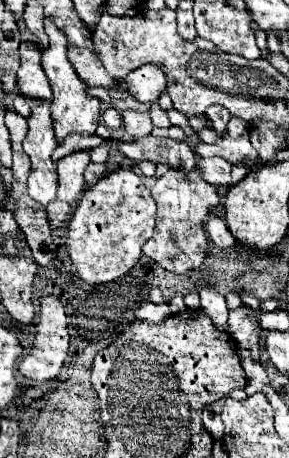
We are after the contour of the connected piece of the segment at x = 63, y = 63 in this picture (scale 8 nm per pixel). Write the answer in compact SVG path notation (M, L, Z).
M45 17L45 33L49 35L49 49L43 51L43 69L49 77L51 83L51 91L53 91L53 101L51 101L51 119L53 119L53 129L55 129L55 137L61 143L67 135L71 133L87 133L93 135L97 125L99 125L99 117L101 117L101 109L99 109L99 99L95 97L87 97L87 91L83 91L83 81L77 77L77 73L73 71L71 63L67 61L67 37L63 31L59 31L53 21L49 17Z

